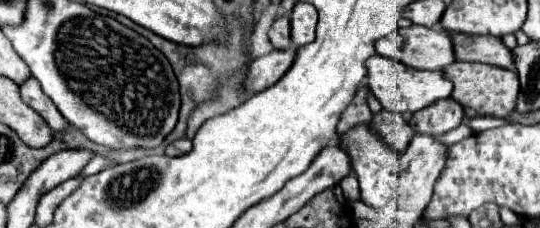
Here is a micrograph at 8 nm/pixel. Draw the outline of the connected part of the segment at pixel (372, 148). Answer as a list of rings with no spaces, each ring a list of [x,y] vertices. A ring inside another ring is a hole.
[[[358,124],[348,132],[344,132],[340,136],[340,148],[346,150],[346,154],[350,156],[352,172],[360,182],[362,202],[372,208],[386,206],[396,194],[396,186],[400,178],[400,154],[396,154],[396,150],[392,150],[392,146],[386,144],[384,138],[376,134],[376,130],[370,124]]]

